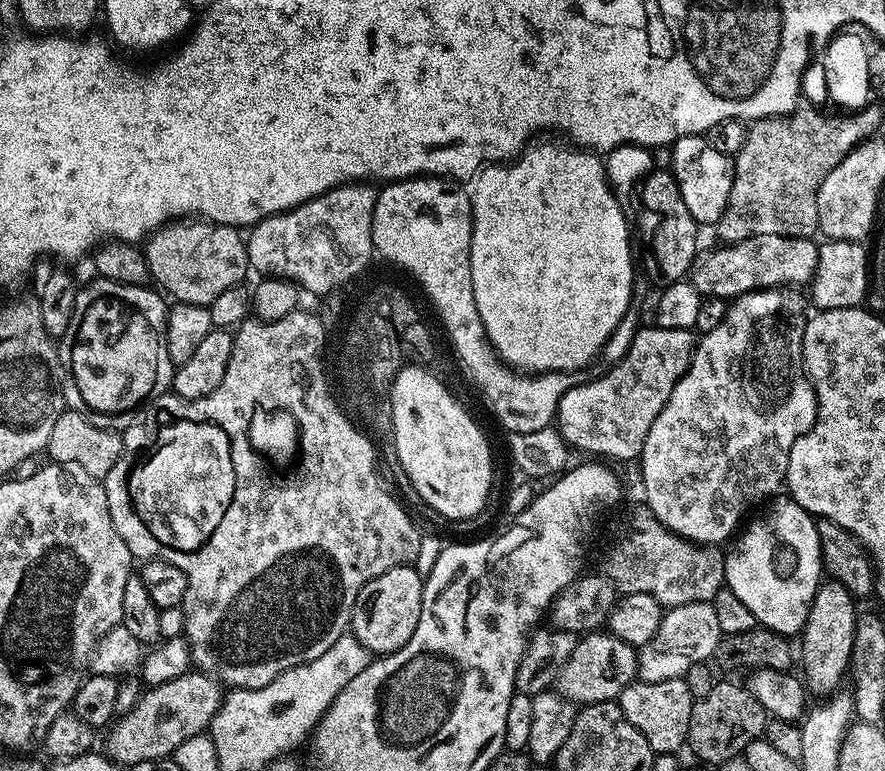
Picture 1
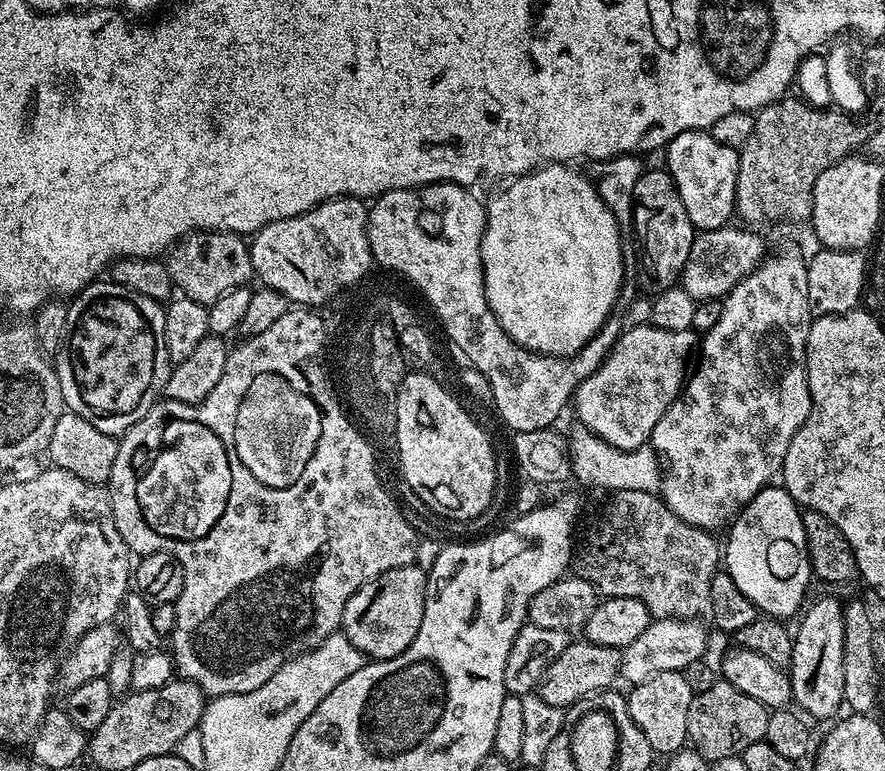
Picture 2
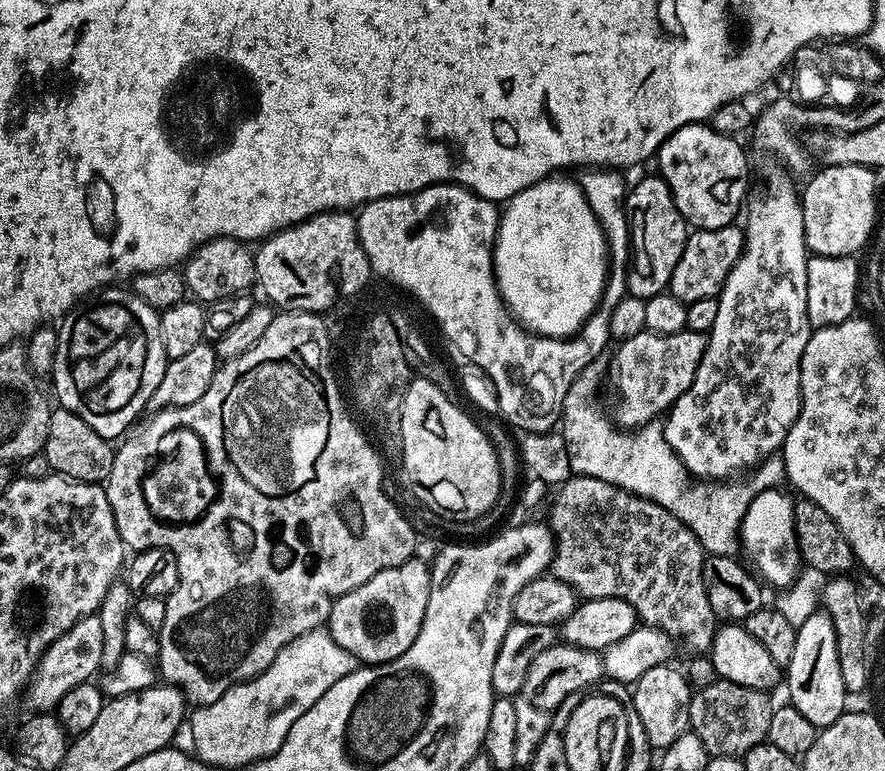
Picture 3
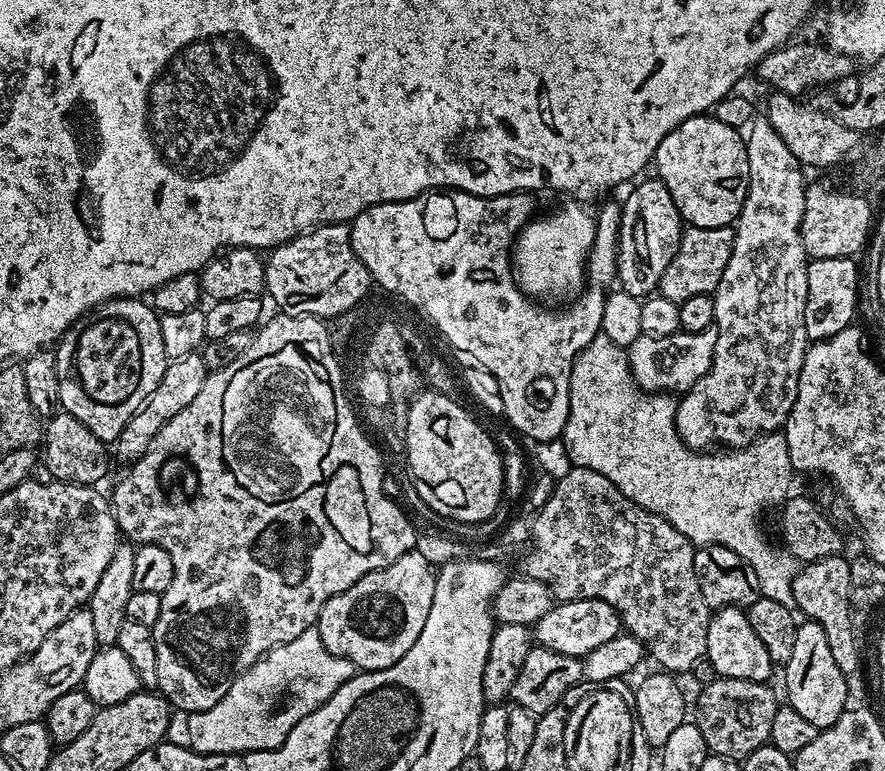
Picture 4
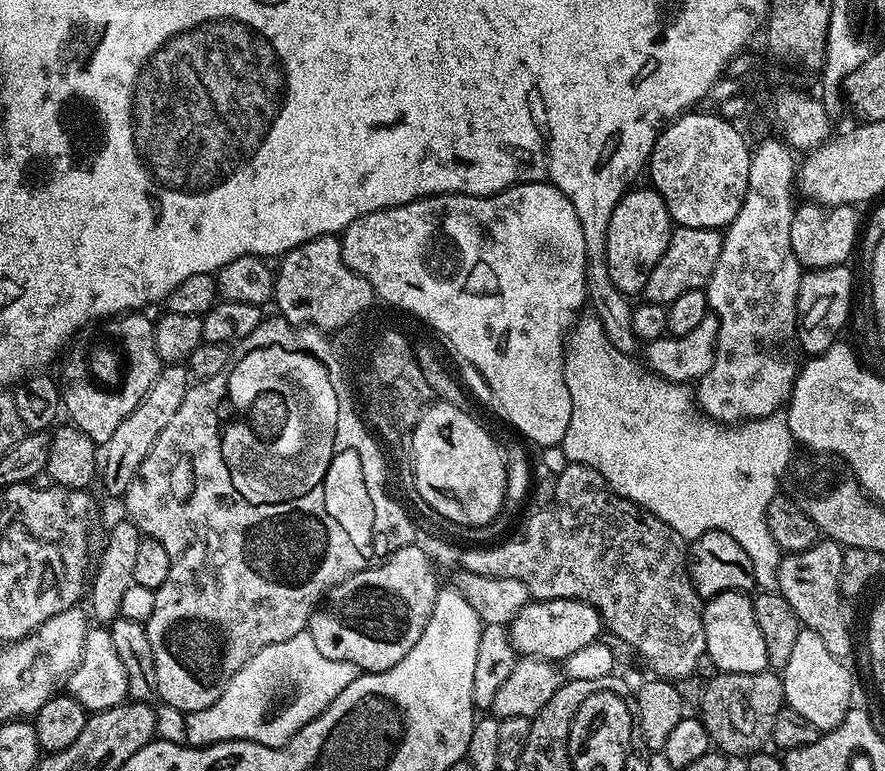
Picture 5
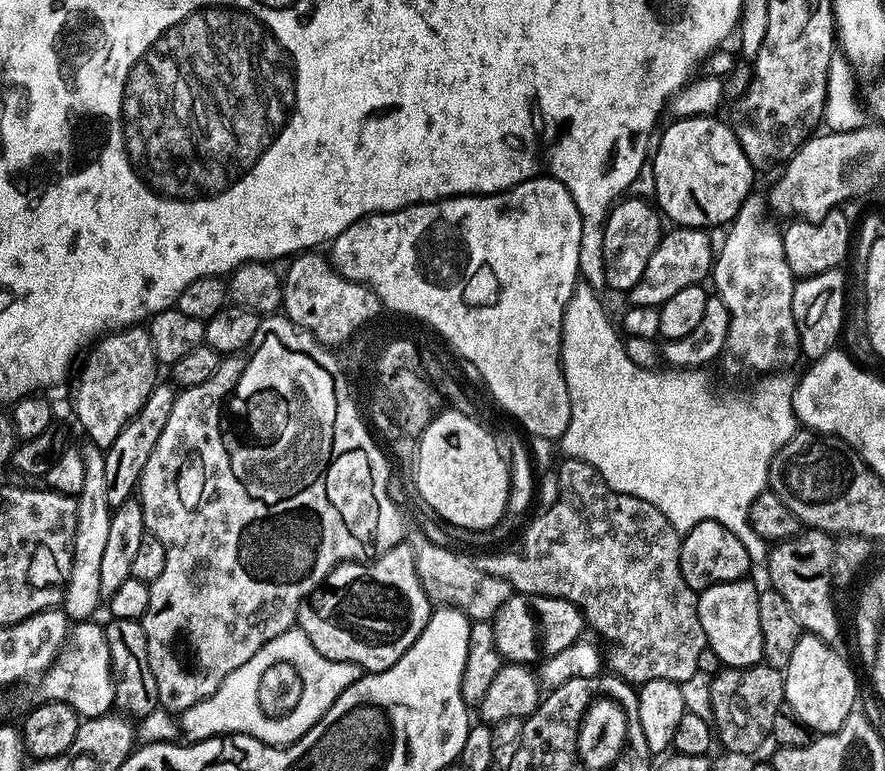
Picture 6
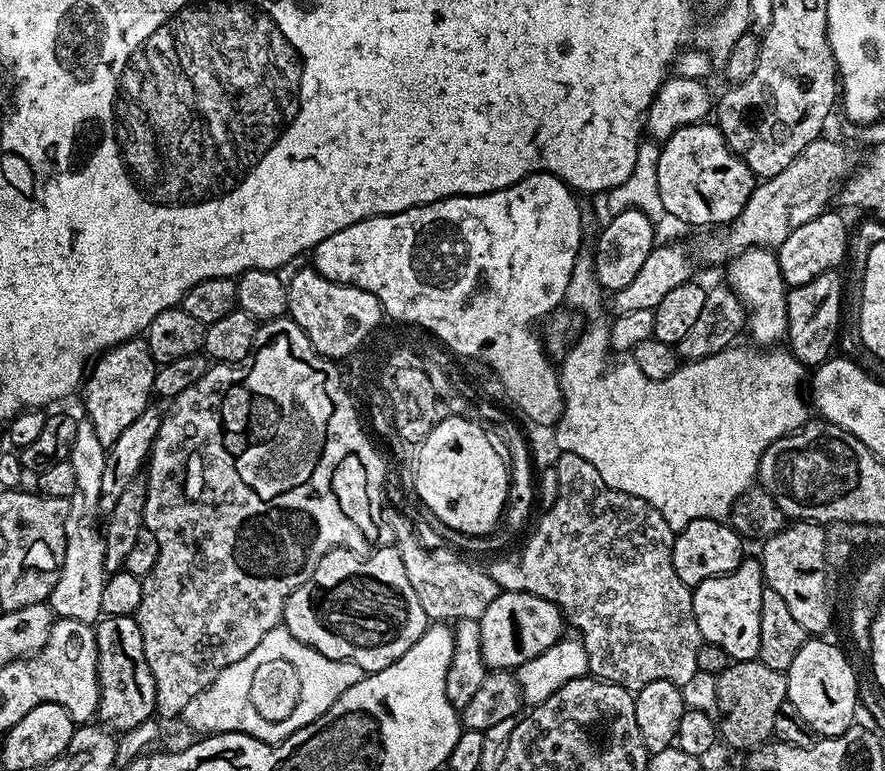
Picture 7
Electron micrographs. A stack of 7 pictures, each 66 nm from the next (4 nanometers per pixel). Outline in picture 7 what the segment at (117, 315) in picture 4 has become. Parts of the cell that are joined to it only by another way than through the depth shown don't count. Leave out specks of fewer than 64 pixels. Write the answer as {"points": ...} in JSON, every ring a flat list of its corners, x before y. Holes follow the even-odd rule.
{"points":[[133,338,108,349,91,365,86,379,82,384,84,392,84,408,86,419,93,424,94,433,98,434,98,441,106,449,112,447,114,442,138,418,138,414,145,412,153,399,154,374,157,363,148,353,145,341]]}

